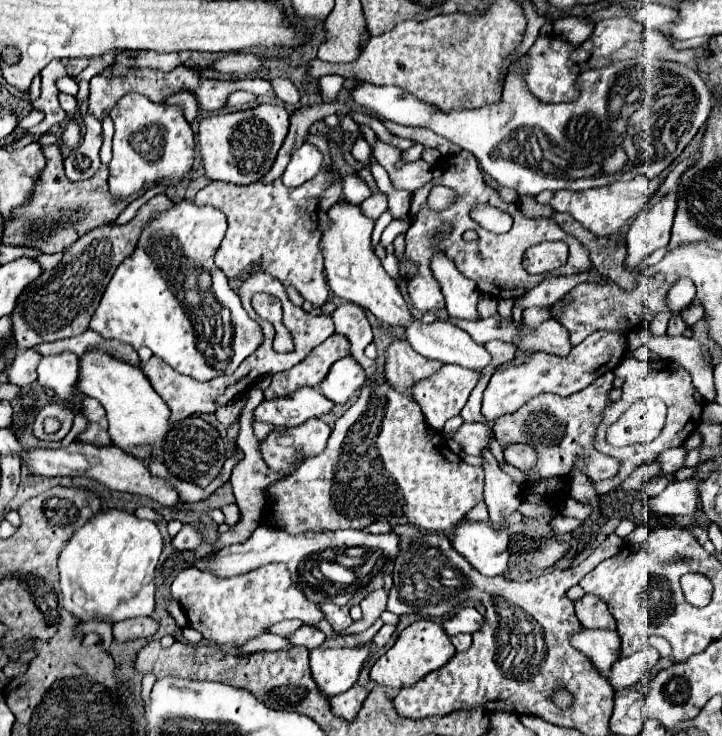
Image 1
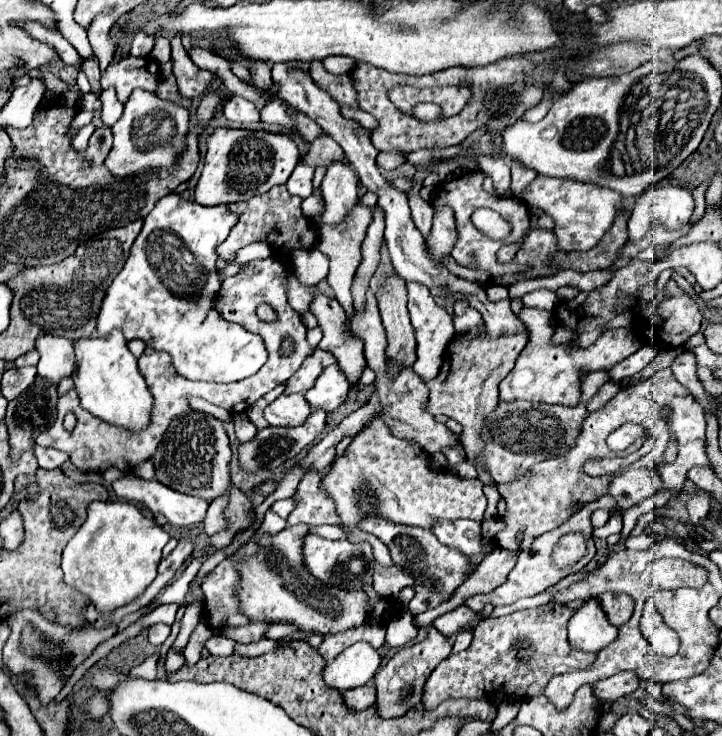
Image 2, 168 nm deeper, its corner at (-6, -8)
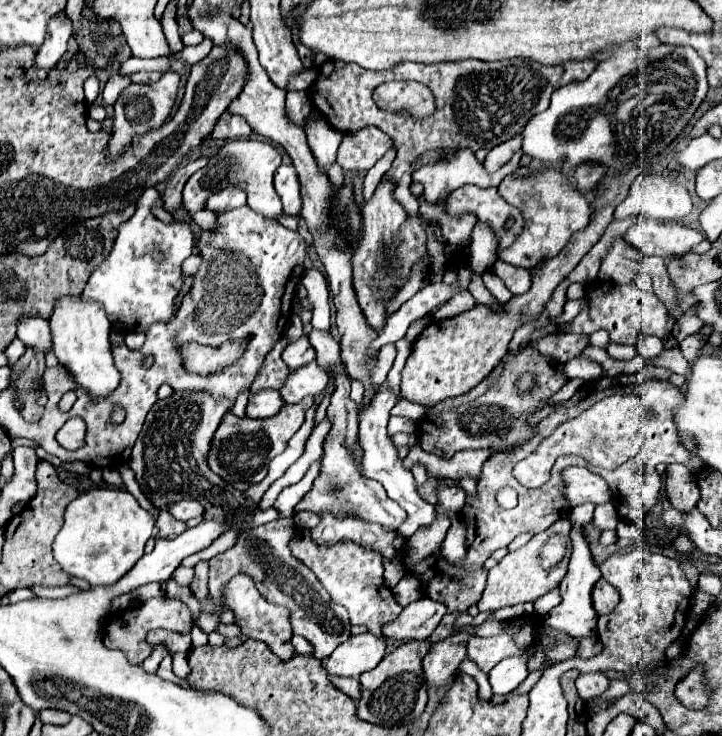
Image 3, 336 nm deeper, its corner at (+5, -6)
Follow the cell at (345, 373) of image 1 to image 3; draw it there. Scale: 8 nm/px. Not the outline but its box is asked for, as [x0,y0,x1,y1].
[279,362,329,404]

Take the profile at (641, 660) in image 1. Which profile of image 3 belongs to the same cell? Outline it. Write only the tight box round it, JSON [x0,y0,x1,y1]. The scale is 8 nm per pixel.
[575,672,609,700]

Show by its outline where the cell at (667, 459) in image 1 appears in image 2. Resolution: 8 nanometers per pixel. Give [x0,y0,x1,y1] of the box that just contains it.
[608,464,662,510]

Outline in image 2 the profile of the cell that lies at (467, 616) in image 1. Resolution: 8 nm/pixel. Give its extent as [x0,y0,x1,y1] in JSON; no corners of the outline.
[434,606,480,638]

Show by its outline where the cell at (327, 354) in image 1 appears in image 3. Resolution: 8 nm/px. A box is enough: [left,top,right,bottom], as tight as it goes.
[281,338,315,368]

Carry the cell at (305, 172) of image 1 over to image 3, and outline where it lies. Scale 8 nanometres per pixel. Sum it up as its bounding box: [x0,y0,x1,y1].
[273,166,301,216]

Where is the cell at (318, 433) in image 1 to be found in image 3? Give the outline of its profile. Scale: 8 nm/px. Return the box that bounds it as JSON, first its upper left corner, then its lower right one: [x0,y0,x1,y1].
[207,396,313,484]

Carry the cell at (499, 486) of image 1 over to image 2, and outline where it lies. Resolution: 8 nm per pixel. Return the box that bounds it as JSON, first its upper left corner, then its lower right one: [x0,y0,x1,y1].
[426,328,528,486]

